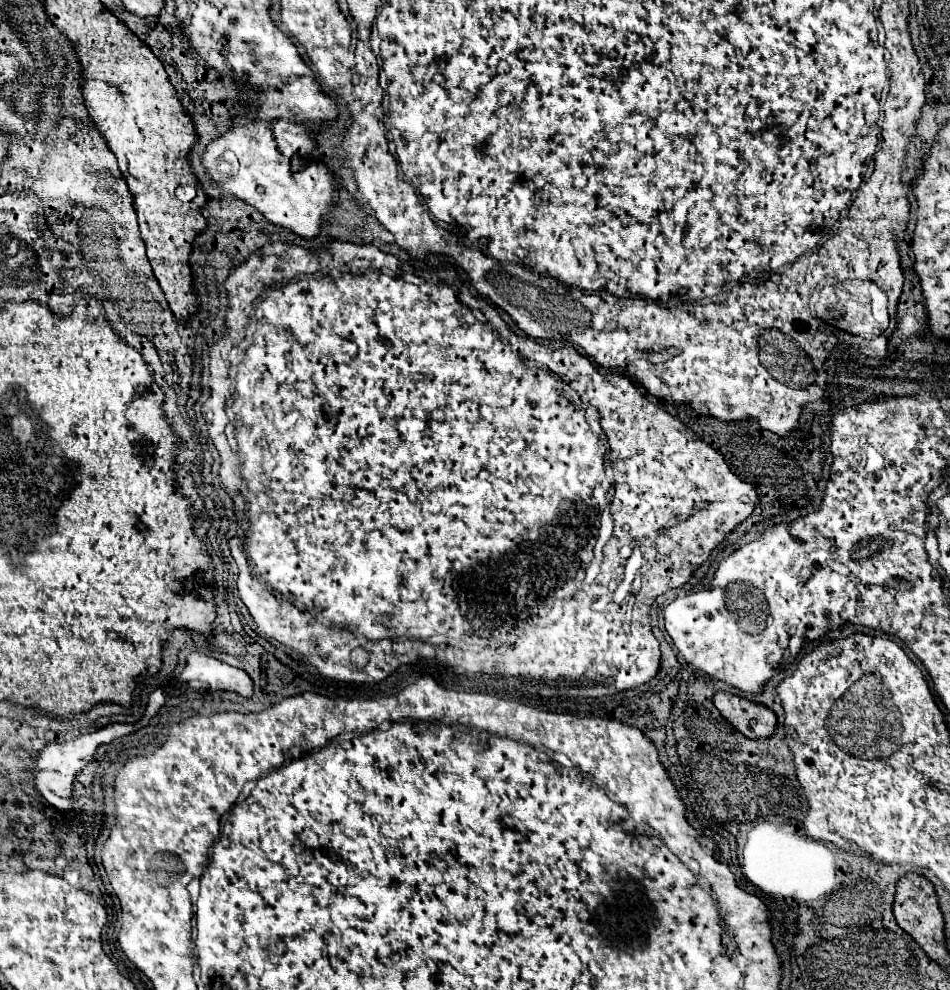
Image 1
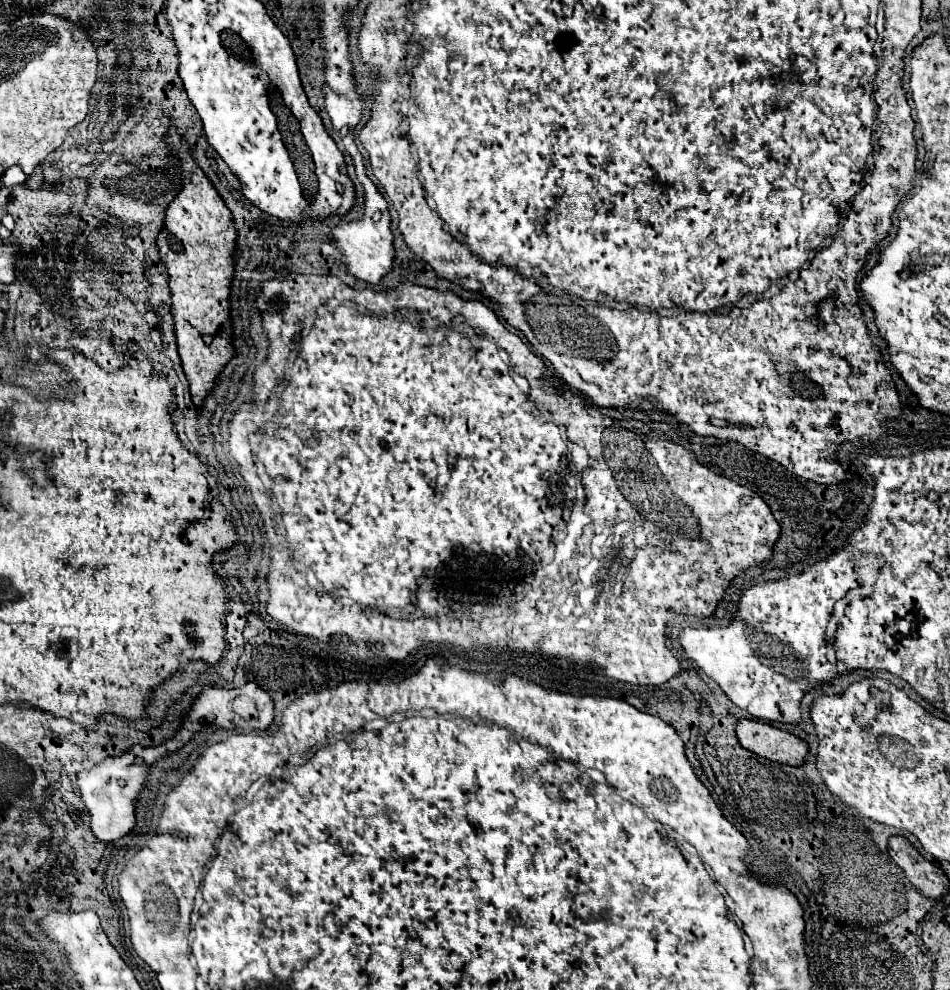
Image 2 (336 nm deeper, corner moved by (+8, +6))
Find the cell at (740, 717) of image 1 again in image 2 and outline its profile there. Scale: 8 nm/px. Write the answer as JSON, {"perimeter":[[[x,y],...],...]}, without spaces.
{"perimeter":[[[740,720],[736,734],[746,750],[780,764],[802,766],[808,756],[808,744],[802,738],[760,720]]]}

